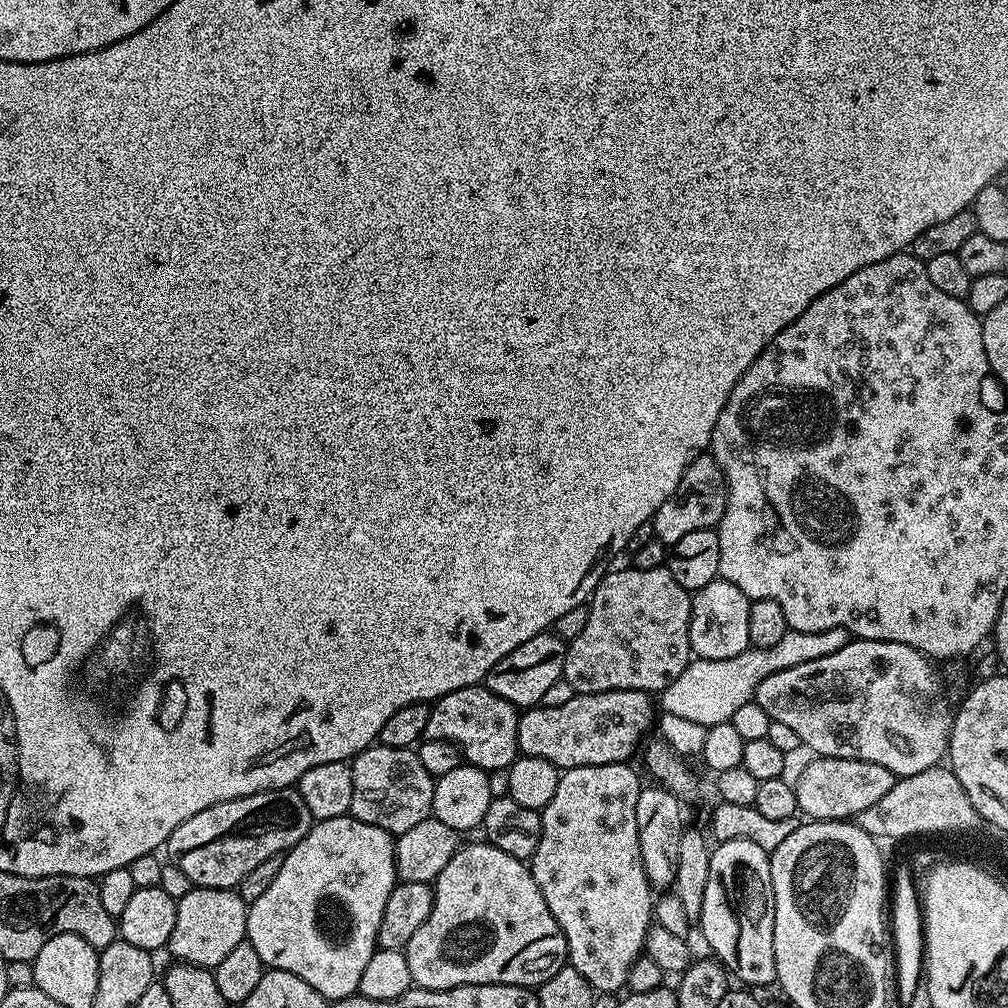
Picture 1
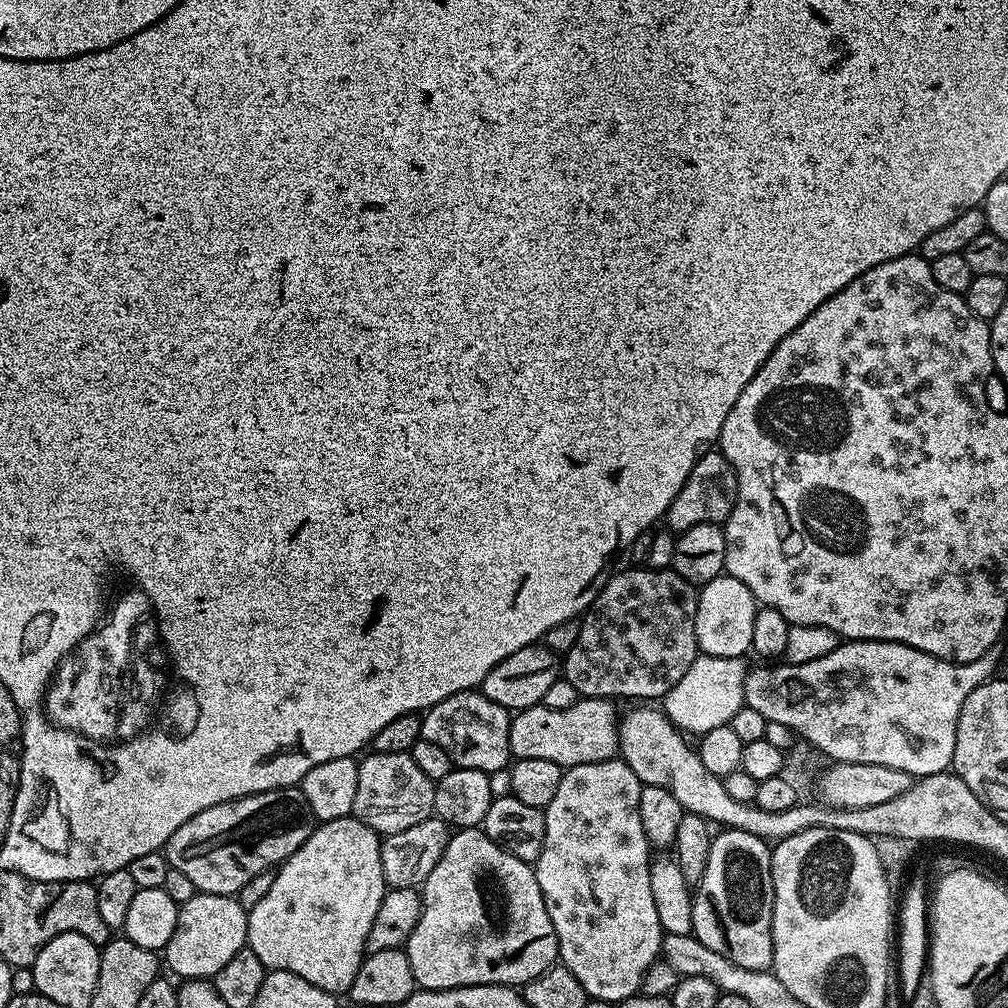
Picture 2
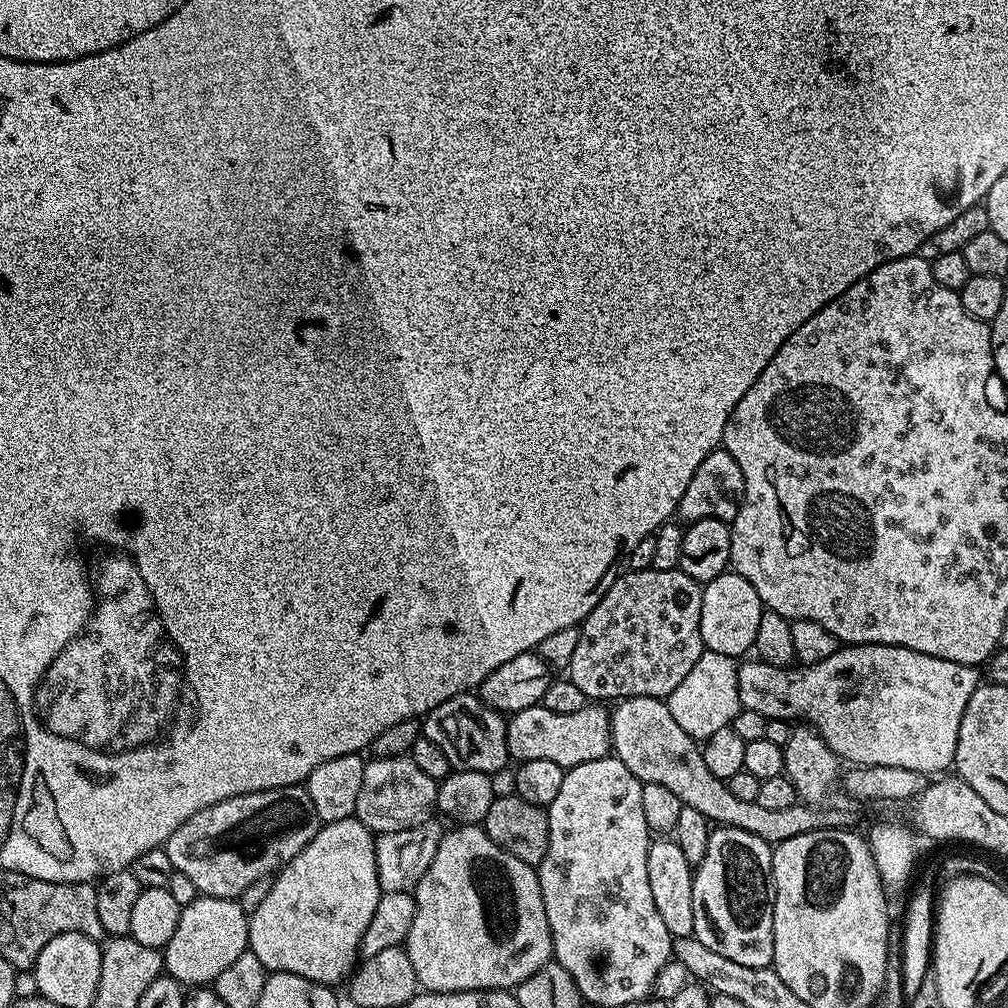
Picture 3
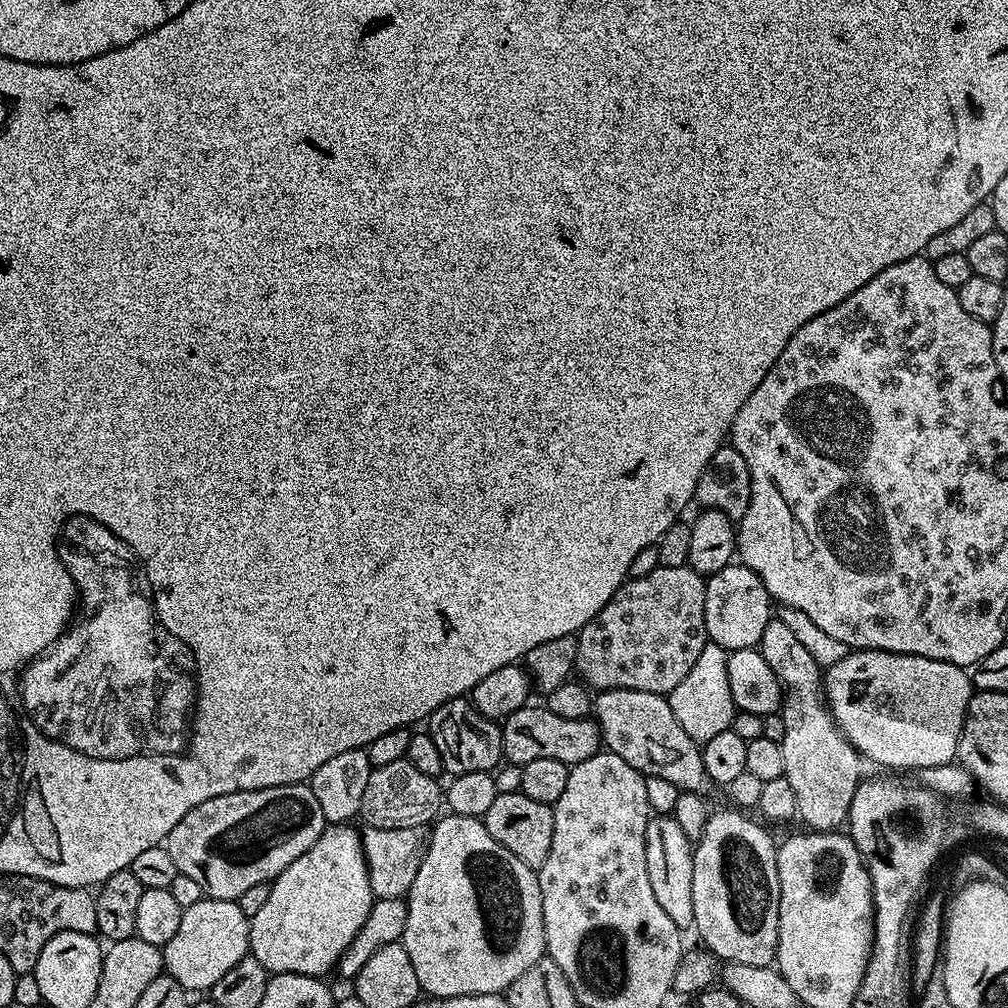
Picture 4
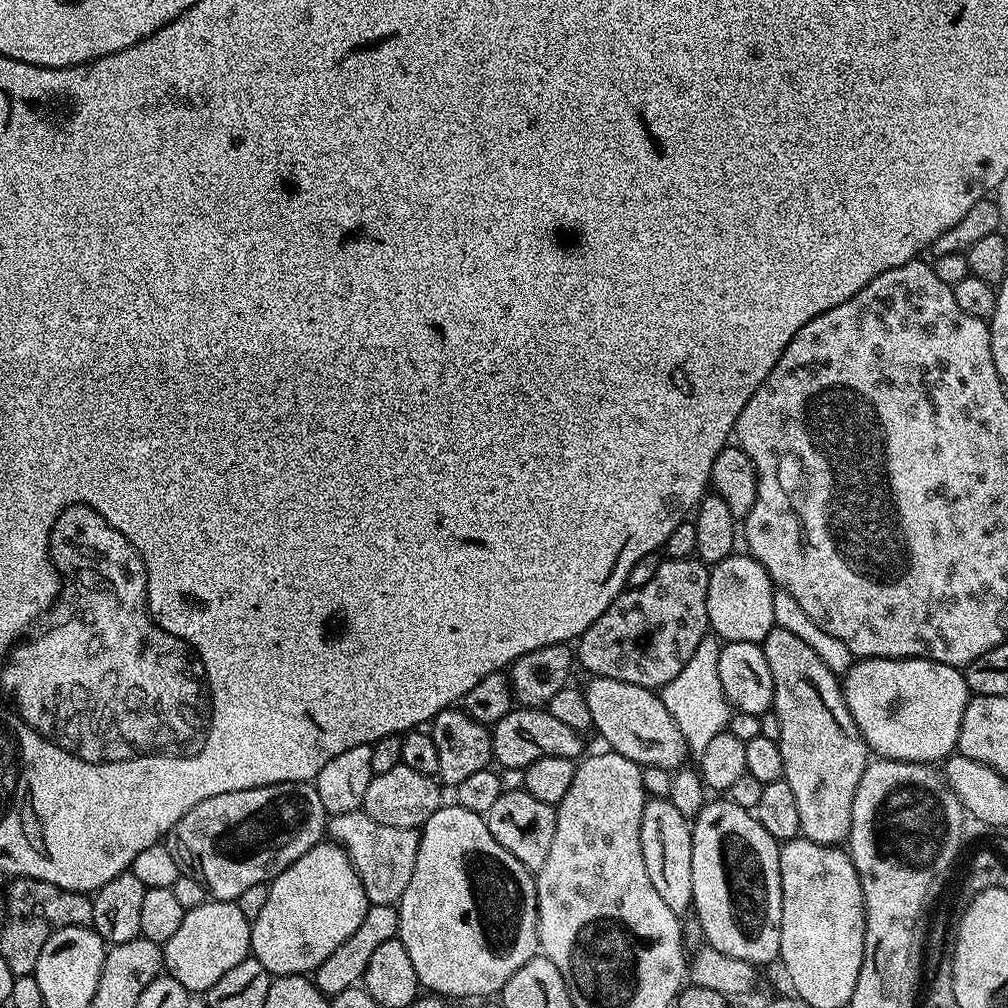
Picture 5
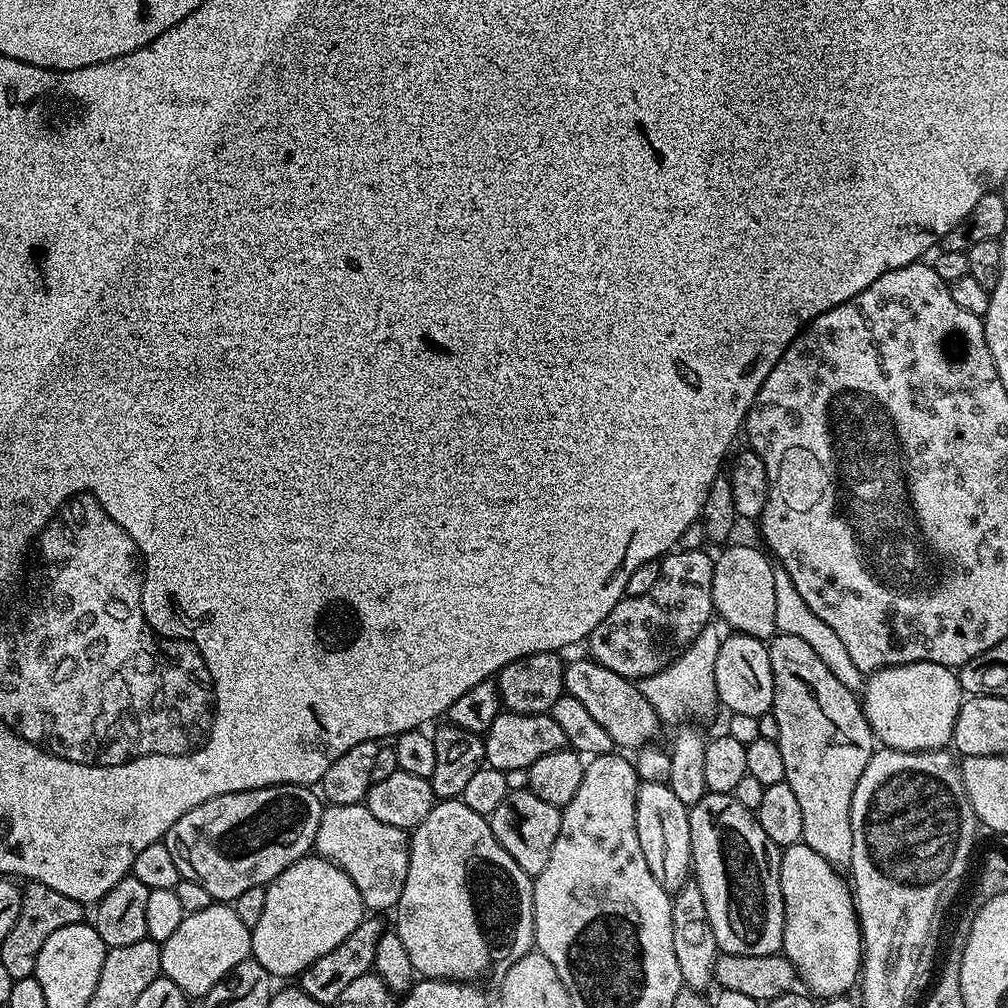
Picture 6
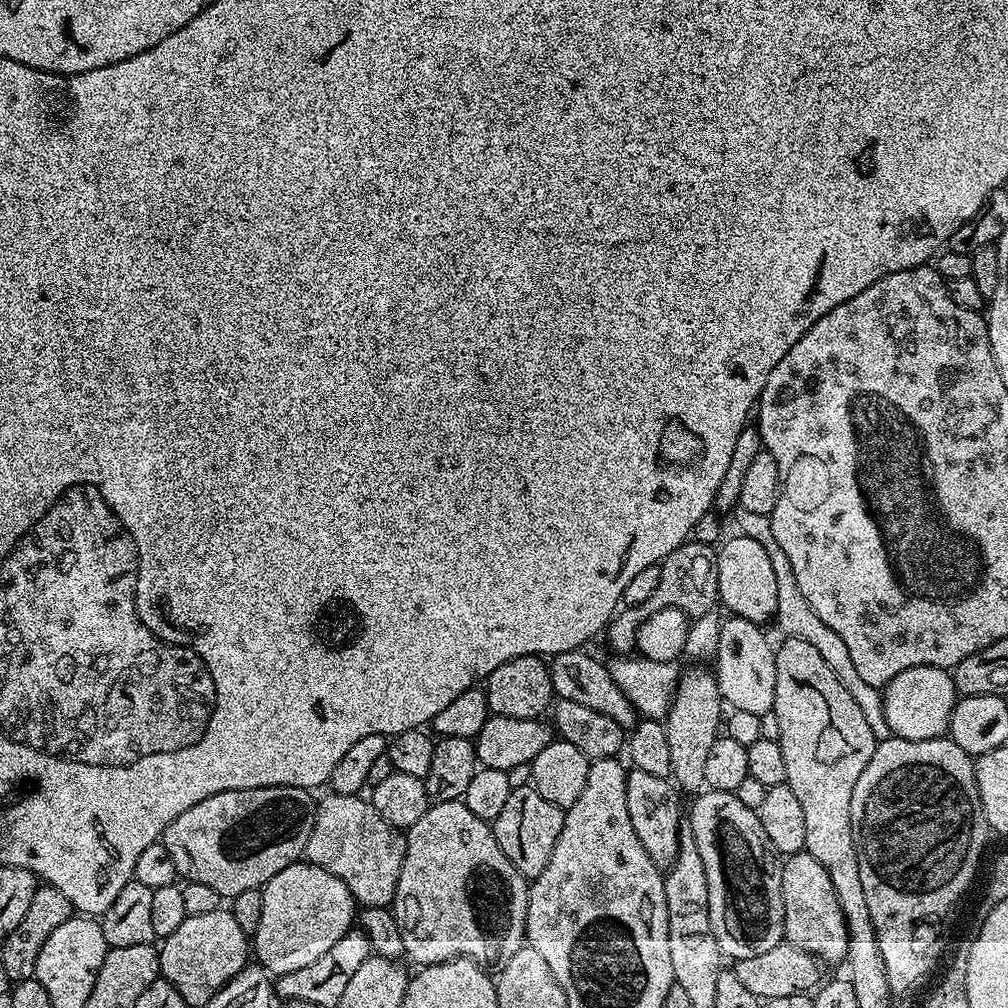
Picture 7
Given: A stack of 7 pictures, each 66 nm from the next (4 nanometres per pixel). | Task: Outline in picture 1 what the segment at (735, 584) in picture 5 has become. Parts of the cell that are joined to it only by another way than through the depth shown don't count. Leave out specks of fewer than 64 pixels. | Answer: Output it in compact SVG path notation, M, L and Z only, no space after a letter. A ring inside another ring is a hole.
M719 578L702 586L692 597L690 614L690 646L693 657L702 660L734 658L749 648L750 610L749 598L730 582Z

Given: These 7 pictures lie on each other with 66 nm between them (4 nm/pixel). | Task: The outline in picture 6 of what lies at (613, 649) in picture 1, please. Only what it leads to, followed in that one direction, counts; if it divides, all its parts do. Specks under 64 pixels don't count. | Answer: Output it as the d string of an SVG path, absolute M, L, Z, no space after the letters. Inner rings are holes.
M700 520L690 522L680 539L680 549L669 552L660 560L658 582L654 582L646 594L625 595L614 610L594 626L586 641L586 647L592 651L591 659L630 681L639 682L662 671L669 663L670 656L660 649L660 632L669 632L673 642L679 646L691 644L714 616L714 560L711 555L708 557L699 552L699 548L708 543L703 523Z

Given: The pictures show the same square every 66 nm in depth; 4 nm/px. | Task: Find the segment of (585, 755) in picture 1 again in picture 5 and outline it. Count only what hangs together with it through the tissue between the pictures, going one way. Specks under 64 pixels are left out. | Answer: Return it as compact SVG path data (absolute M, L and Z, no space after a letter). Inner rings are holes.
M513 707L498 723L491 725L492 755L495 763L504 770L523 770L538 758L570 758L575 761L585 751L581 733L565 726L544 708Z

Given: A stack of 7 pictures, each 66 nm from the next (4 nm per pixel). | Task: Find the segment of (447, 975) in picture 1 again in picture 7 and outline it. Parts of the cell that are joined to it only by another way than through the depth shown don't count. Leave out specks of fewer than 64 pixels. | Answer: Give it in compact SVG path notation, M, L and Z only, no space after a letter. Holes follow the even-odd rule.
M463 799L451 800L450 802L429 806L426 814L422 814L422 818L418 818L418 822L414 822L414 826L407 829L406 839L408 841L406 858L402 862L402 874L398 874L396 898L390 905L392 912L396 915L398 930L402 930L404 956L407 959L412 959L416 966L441 964L459 956L464 956L467 960L473 960L475 964L503 966L510 958L514 958L514 954L518 954L518 950L525 947L526 944L526 910L528 909L528 889L530 884L526 877L512 865L510 858L506 858L506 854L502 854L502 846L498 846L496 836L492 833L491 823L478 818L478 814L472 813L464 805Z

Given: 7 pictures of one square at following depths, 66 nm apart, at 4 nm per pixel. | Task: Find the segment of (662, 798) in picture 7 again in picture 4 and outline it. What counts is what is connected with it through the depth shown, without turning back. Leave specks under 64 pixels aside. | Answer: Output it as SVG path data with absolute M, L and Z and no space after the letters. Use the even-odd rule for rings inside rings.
M656 814L646 826L646 874L650 874L650 887L654 889L654 899L669 915L670 920L681 930L695 925L694 914L694 851L693 841L682 834L682 826L671 814Z

